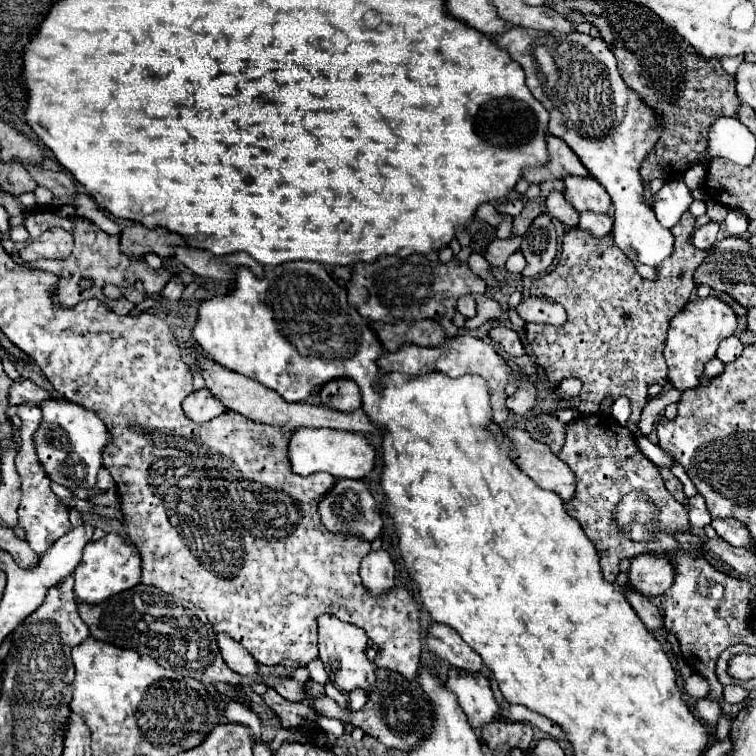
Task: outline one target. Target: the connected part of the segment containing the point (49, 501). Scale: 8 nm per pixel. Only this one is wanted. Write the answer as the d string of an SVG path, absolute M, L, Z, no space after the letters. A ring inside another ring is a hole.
M22 403L18 405L18 417L22 419L20 425L20 439L22 447L16 455L16 471L22 481L22 497L20 497L20 507L18 507L18 517L20 517L20 527L26 531L26 541L28 545L38 553L44 555L62 535L70 533L72 523L68 519L68 507L58 501L58 497L50 489L50 479L46 473L42 473L42 465L38 465L36 453L34 453L34 429L38 429L40 421L40 409L32 403Z

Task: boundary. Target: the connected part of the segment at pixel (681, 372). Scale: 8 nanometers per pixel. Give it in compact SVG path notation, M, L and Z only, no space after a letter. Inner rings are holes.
M706 297L706 299L696 299L692 303L688 303L684 307L684 311L680 311L668 329L668 341L666 341L666 349L664 349L664 359L668 363L668 381L674 389L678 391L686 391L686 389L694 389L700 385L700 377L704 373L704 365L714 359L718 343L728 337L734 335L736 329L736 315L734 311L722 303L716 297Z

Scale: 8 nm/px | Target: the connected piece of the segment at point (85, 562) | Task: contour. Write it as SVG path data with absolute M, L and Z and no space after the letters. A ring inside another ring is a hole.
M108 533L98 541L90 541L84 549L84 557L74 571L74 593L80 601L90 601L92 605L98 601L106 601L114 593L132 589L140 583L140 553L134 543L118 533Z

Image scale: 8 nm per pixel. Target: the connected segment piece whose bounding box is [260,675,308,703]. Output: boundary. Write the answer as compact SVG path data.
M266 675L262 677L264 685L272 687L278 695L282 695L284 699L292 701L292 703L302 703L308 699L308 691L306 691L306 685L304 683L298 683L294 679L282 679L282 677L274 677L274 675Z

